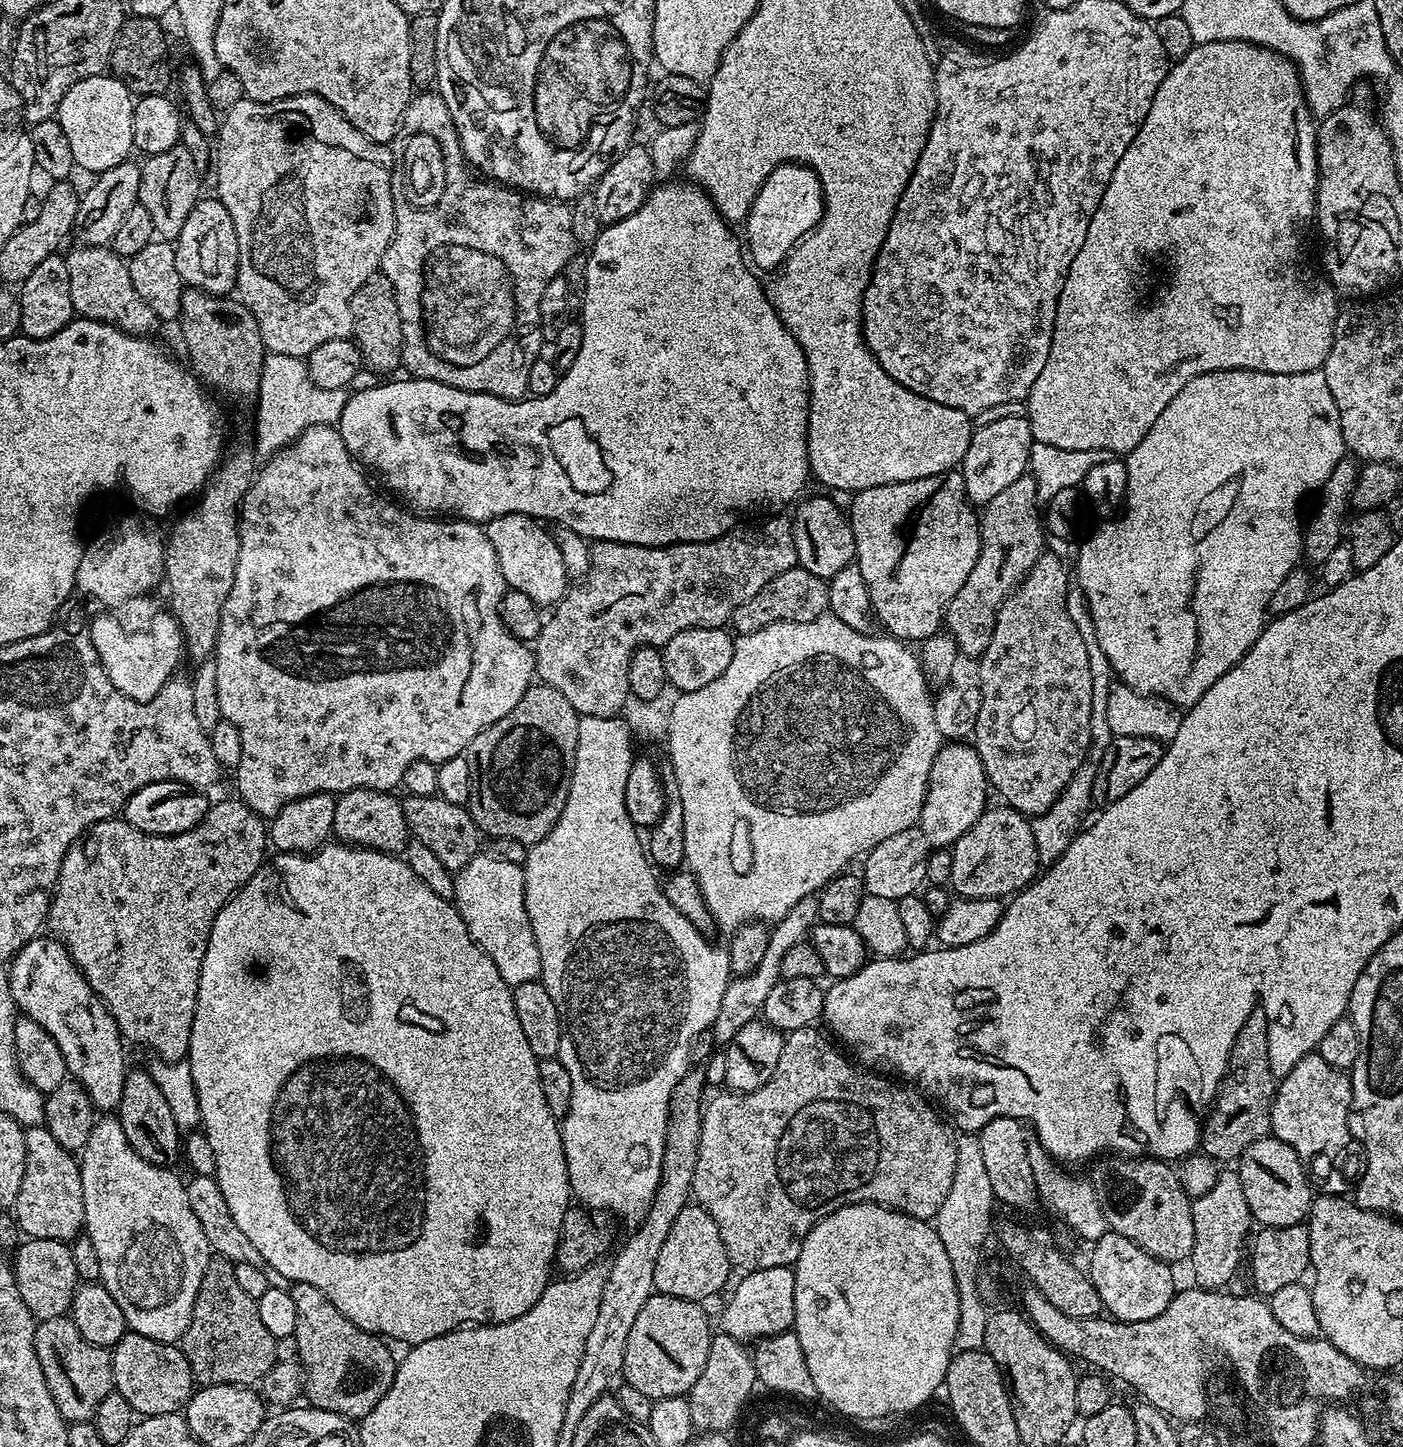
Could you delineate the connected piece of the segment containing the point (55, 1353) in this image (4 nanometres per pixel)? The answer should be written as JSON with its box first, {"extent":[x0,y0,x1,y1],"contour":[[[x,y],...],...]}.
{"extent":[34,1316,114,1421],"contour":[[[68,1316],[39,1321],[34,1334],[34,1350],[38,1354],[38,1366],[42,1366],[46,1386],[54,1398],[54,1406],[58,1406],[65,1421],[91,1420],[93,1414],[98,1410],[98,1402],[102,1402],[102,1398],[106,1398],[114,1390],[111,1351],[86,1342],[86,1338],[82,1338],[82,1334],[78,1334],[78,1326],[74,1326],[74,1322]]]}

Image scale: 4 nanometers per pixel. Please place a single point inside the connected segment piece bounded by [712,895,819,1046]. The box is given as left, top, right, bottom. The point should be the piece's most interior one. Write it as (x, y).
(745, 996)

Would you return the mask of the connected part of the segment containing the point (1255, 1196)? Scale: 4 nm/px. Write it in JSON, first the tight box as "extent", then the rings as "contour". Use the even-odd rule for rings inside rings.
{"extent":[1238,1134,1314,1228],"contour":[[[1269,1134],[1250,1142],[1250,1146],[1246,1146],[1240,1155],[1238,1171],[1242,1194],[1246,1194],[1246,1206],[1250,1206],[1250,1214],[1257,1225],[1265,1228],[1294,1226],[1312,1211],[1314,1191],[1308,1169],[1298,1154],[1294,1154],[1294,1150],[1290,1150],[1290,1146],[1276,1136]]]}

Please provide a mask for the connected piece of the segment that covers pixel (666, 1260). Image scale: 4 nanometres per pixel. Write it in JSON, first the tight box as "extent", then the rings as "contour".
{"extent":[654,1203,734,1302],"contour":[[[689,1203],[680,1211],[678,1218],[674,1218],[670,1234],[666,1234],[666,1242],[662,1242],[658,1262],[654,1262],[655,1291],[661,1296],[704,1302],[707,1296],[723,1290],[731,1272],[734,1272],[734,1265],[726,1254],[718,1226],[714,1226],[714,1218],[710,1218],[699,1204]]]}

